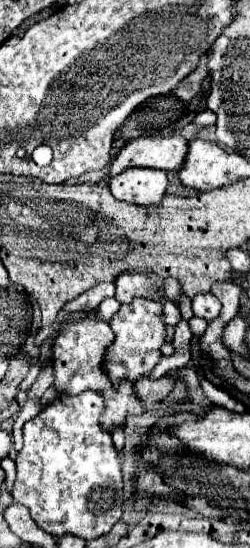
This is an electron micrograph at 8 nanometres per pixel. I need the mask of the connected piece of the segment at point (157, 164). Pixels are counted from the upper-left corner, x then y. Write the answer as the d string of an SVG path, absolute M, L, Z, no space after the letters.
M141 136L125 144L109 164L107 180L125 172L127 168L157 168L157 170L179 170L187 154L187 140L183 136Z

